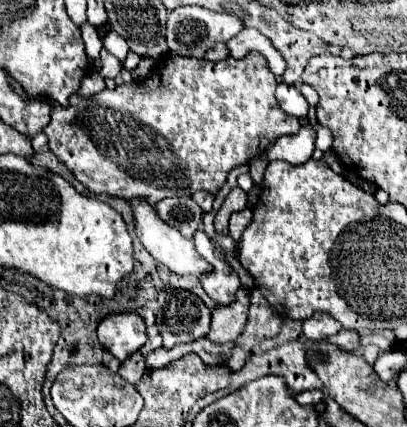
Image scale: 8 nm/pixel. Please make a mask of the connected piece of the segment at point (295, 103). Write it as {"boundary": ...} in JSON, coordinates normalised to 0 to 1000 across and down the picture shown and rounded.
{"boundary":[[[686,197],[681,201],[681,239],[686,248],[705,262],[705,267],[720,267],[730,276],[744,276],[754,272],[754,234],[744,230],[744,220],[725,206],[725,201],[710,201],[710,197]]]}

